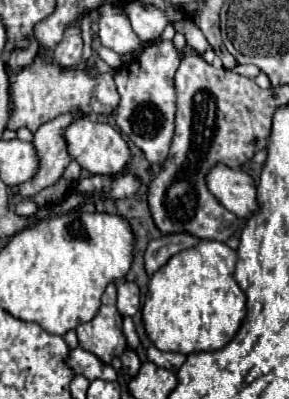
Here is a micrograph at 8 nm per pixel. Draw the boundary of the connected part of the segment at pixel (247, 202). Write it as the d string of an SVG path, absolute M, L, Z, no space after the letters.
M215 165L207 175L207 187L219 203L239 219L249 219L257 209L257 187L249 173L235 171L225 165Z

